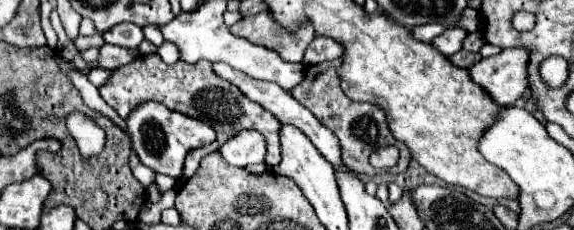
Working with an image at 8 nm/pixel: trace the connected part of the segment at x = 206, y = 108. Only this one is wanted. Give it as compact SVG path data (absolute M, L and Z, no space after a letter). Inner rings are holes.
M139 55L133 65L123 65L121 69L115 69L113 77L109 79L107 85L99 89L101 97L125 119L129 117L129 111L133 111L133 105L141 105L141 101L157 101L165 105L167 109L179 111L183 115L189 115L193 119L201 119L207 125L211 125L217 133L217 139L207 145L205 149L193 149L187 153L185 159L185 169L183 177L189 179L197 171L201 159L207 153L219 151L225 141L229 141L235 133L241 129L257 129L265 135L267 139L267 165L275 167L281 161L281 151L279 151L279 121L257 105L255 101L249 101L235 85L227 83L221 77L215 77L211 63L197 63L197 65L187 65L183 61L177 61L175 65L167 65L161 61L157 55Z

